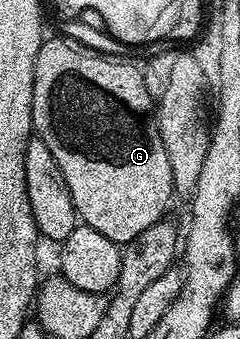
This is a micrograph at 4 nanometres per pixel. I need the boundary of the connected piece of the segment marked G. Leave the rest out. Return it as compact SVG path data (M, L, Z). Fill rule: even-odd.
M48 37L37 52L31 125L45 148L53 152L82 225L109 236L109 240L126 244L141 236L145 228L164 221L163 213L176 197L173 168L156 122L156 106L139 66L119 62L123 60L99 53L75 39L58 37Z

